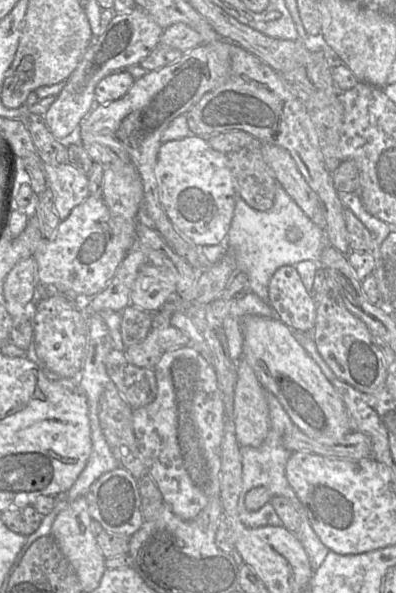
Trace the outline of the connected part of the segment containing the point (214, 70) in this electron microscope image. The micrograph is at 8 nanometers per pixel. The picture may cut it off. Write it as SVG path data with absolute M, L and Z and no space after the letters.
M221 42L216 47L204 44L182 53L177 61L163 68L148 71L136 79L128 92L120 99L96 104L81 121L80 129L99 136L110 136L125 148L128 160L135 167L142 185L142 210L148 222L161 235L165 243L197 272L211 265L199 249L178 233L165 214L159 200L158 185L154 173L161 136L170 123L185 115L206 93L221 85L230 70L230 45Z

